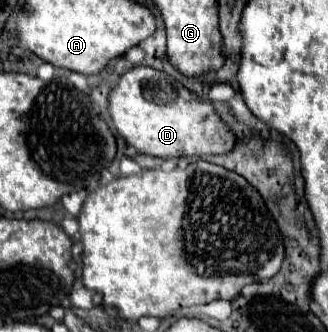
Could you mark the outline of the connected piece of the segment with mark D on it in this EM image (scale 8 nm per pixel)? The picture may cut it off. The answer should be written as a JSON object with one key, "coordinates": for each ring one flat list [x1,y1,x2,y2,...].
{"coordinates":[[133,67,119,77,109,93,109,115,125,143,143,155,219,155,229,153,235,143,233,133,221,123,209,101,201,101,167,73,151,67]]}

